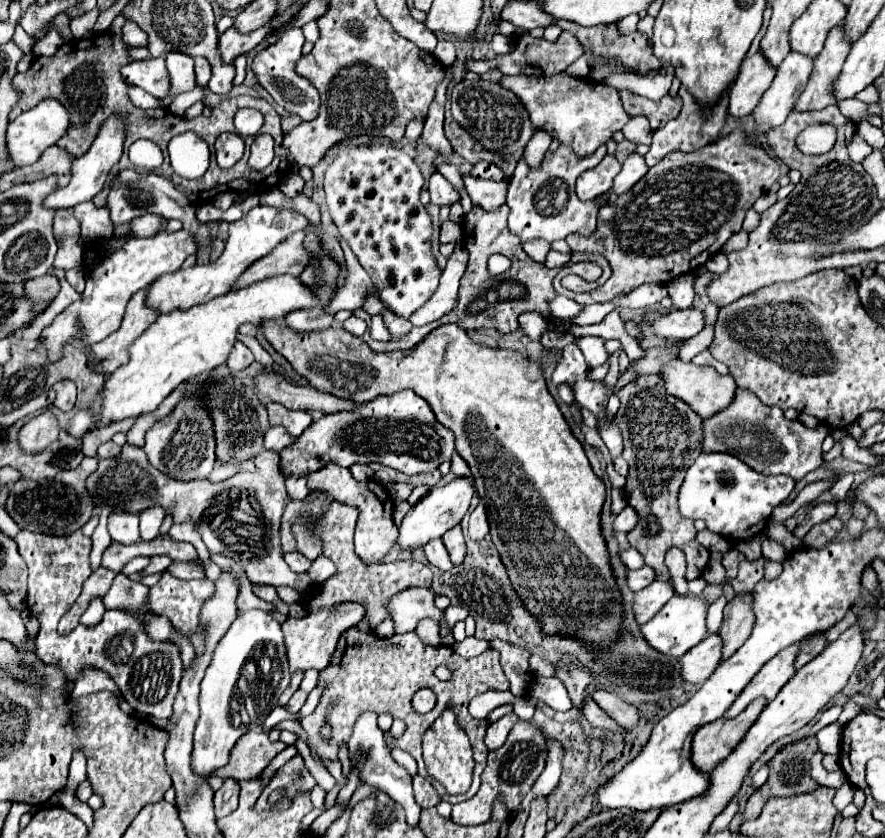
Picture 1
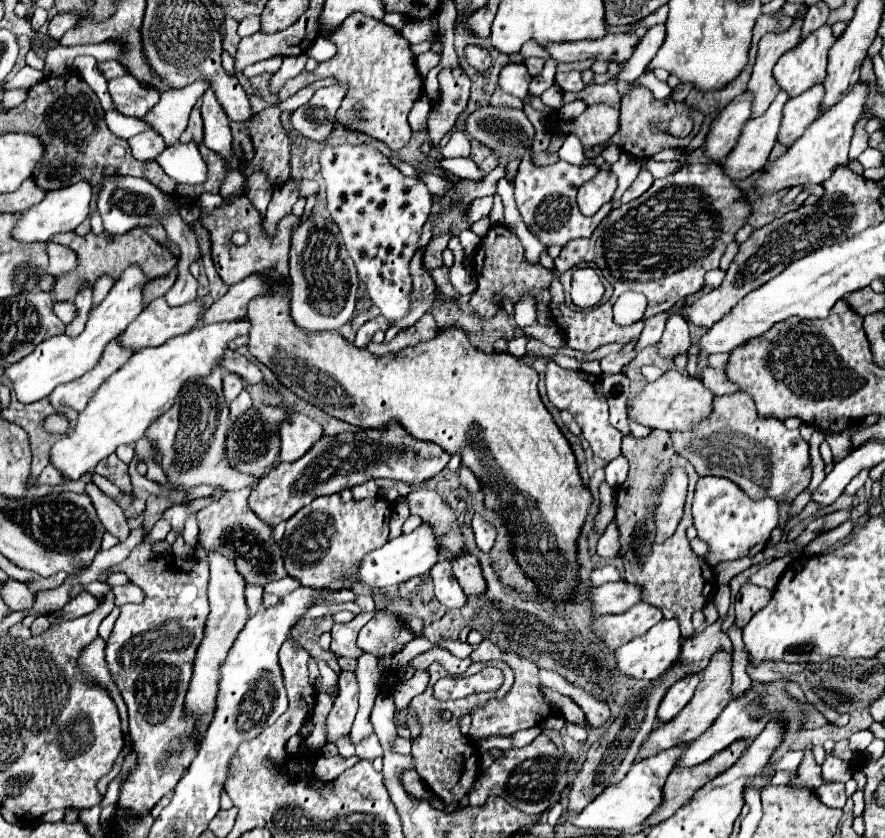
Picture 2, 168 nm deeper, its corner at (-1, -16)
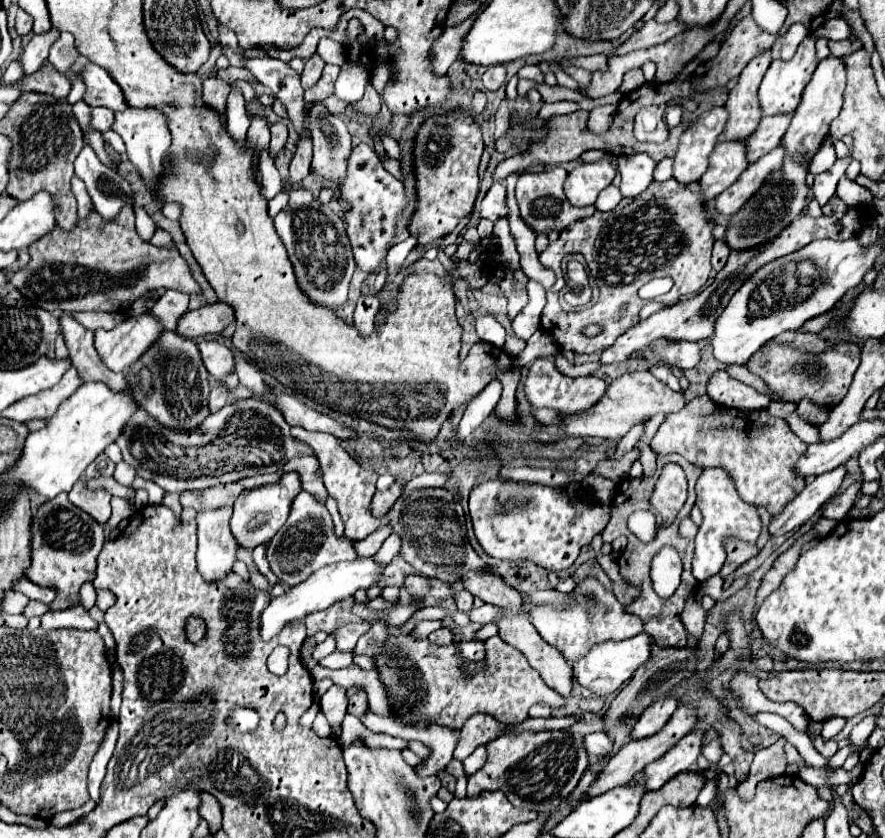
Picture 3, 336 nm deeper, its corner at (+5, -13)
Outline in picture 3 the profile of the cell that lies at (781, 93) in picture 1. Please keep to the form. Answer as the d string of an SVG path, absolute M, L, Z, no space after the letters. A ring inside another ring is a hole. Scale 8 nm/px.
M725 141L715 147L709 159L709 169L701 177L701 193L705 201L715 199L727 187L731 187L737 177L747 169L745 161L747 141Z

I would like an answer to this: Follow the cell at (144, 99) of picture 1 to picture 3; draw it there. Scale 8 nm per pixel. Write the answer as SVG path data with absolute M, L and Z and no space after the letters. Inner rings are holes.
M61 35L51 51L49 51L49 61L53 63L53 67L59 71L59 73L65 73L67 69L71 69L71 65L79 59L81 55L77 53L77 47L73 45L73 37L71 35Z

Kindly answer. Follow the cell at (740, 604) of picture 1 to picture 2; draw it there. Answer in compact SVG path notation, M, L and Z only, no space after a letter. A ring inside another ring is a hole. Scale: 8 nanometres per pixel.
M719 652L719 656L715 656L715 660L711 660L711 664L705 668L703 680L699 682L691 702L677 714L675 720L671 720L671 724L663 724L663 726L651 730L651 734L639 746L635 760L645 760L663 750L669 750L673 746L681 746L681 744L687 744L687 742L699 738L715 722L715 716L719 716L719 712L725 708L725 704L729 704L729 700L731 700L731 656L723 656Z

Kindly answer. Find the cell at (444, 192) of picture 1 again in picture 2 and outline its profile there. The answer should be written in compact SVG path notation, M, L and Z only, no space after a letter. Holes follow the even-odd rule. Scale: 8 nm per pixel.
M485 196L485 198L477 198L471 202L469 210L467 210L467 218L469 222L477 222L481 218L487 218L489 212L493 208L493 196Z

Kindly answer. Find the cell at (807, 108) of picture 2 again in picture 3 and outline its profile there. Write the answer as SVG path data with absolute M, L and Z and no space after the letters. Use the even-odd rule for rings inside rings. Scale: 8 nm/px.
M793 113L763 117L757 131L747 141L747 161L755 163L759 157L775 149L781 143L781 137L785 135L791 119L793 119Z

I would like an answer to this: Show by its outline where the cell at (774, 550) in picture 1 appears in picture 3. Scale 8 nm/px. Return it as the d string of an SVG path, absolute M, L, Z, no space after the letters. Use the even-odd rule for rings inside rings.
M709 395L695 397L679 413L667 415L651 441L651 449L679 453L699 469L725 469L739 497L751 505L765 507L771 515L781 513L805 487L805 479L795 471L795 465L805 455L807 443L791 431L785 419L773 417L767 409L743 411L723 407Z

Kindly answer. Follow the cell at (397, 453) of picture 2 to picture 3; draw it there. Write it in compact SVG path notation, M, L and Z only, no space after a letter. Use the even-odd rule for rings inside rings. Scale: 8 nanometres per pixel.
M283 473L277 483L243 491L233 505L233 517L231 517L231 533L235 535L237 543L243 549L253 551L259 543L271 541L271 537L283 527L291 509L291 501L295 501L299 491L301 491L301 481L297 479L295 473Z

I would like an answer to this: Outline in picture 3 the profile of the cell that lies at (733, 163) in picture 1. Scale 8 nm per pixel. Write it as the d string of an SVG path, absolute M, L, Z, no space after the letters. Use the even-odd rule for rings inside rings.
M673 179L663 183L653 181L641 195L633 199L621 199L613 211L595 211L591 217L569 225L569 229L563 229L559 239L541 253L541 263L553 269L557 275L557 283L547 291L547 305L541 315L543 329L553 335L563 351L595 353L599 349L611 347L619 335L637 325L639 309L643 307L637 291L647 281L655 277L671 277L675 281L673 289L659 297L659 303L663 305L673 305L683 295L699 293L703 289L711 271L711 249L715 243L711 233L713 227L715 223L707 217L699 181L681 185ZM571 253L581 253L587 259L601 295L591 309L567 313L561 309L557 293L561 289L561 259ZM623 257L631 257L631 261L623 261ZM617 289L619 293L623 289L623 299L619 299L619 303L615 299ZM621 305L627 305L627 315L619 317ZM587 325L599 325L601 333L587 337L583 333Z

